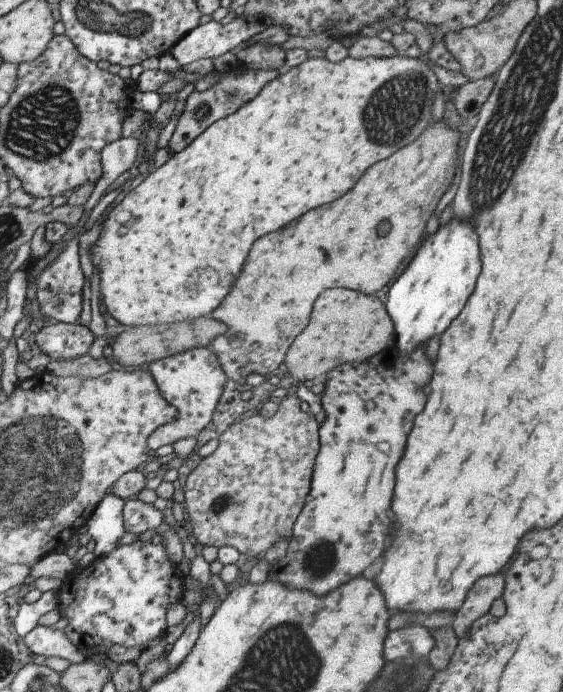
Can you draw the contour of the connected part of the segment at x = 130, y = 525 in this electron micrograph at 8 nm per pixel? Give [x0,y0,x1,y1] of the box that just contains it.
[123,499,164,535]

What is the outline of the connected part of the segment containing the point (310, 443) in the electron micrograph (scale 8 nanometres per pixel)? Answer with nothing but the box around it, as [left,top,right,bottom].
[183,394,320,563]

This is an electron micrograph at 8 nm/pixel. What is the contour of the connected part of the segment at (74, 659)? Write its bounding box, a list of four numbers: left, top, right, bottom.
[23,625,86,665]

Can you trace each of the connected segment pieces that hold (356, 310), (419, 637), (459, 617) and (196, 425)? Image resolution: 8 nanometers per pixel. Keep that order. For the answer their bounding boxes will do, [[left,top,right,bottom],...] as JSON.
[[284,290,395,383],[384,626,434,662],[454,574,504,640],[147,348,227,449]]

